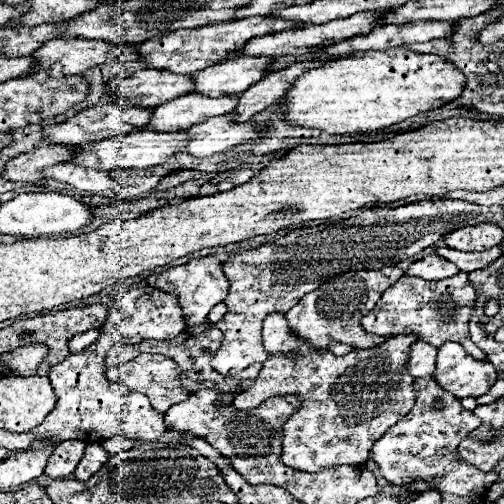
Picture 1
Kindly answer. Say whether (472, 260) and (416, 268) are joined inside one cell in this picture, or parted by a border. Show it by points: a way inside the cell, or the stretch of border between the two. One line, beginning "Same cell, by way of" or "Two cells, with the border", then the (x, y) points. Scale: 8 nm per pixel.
Two cells, with the border (434, 253), (438, 256), (441, 256), (442, 258), (445, 258), (446, 260), (448, 260), (448, 262), (452, 262), (452, 264), (455, 264), (461, 271)

